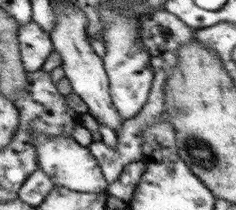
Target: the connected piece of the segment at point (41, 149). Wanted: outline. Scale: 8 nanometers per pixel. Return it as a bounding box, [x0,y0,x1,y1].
[30,134,108,194]

